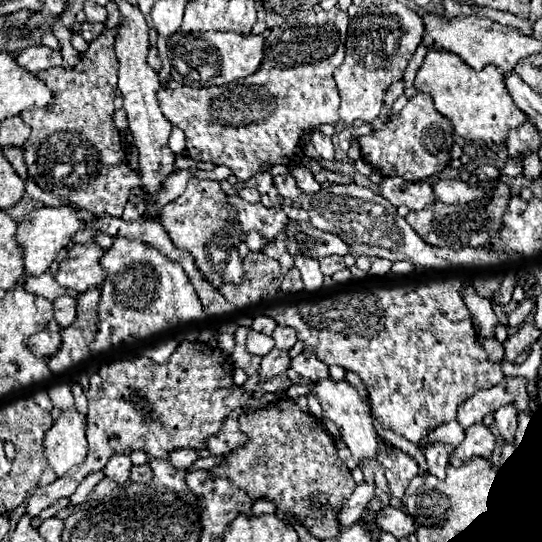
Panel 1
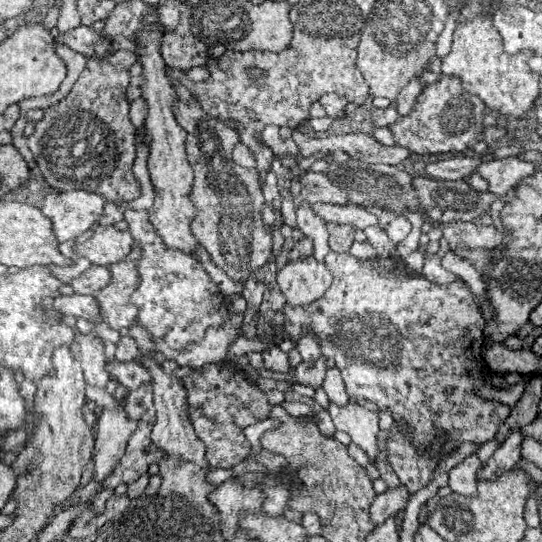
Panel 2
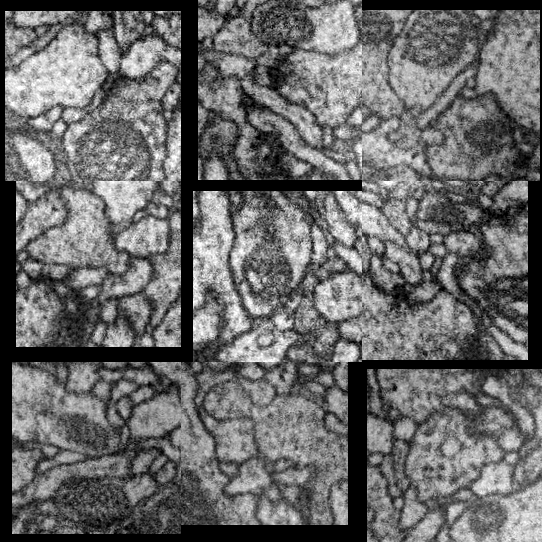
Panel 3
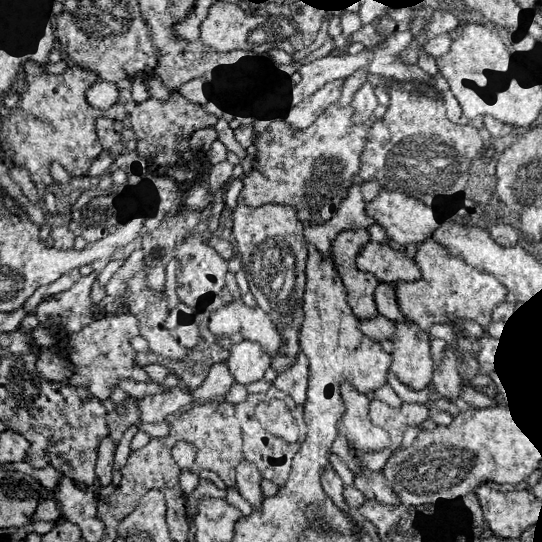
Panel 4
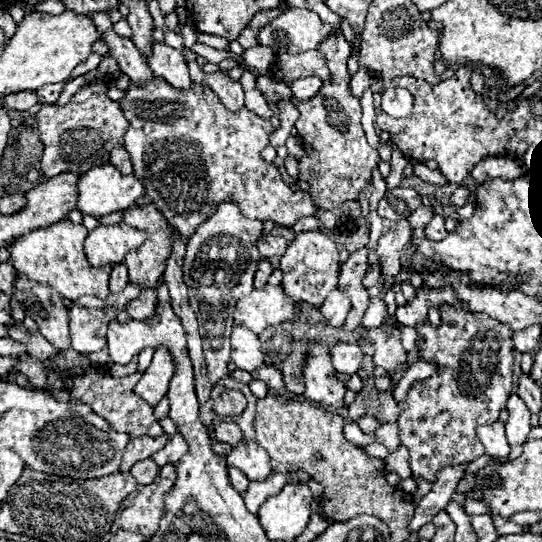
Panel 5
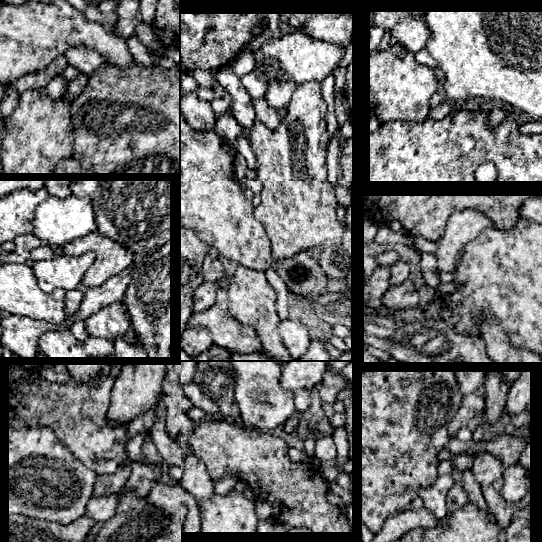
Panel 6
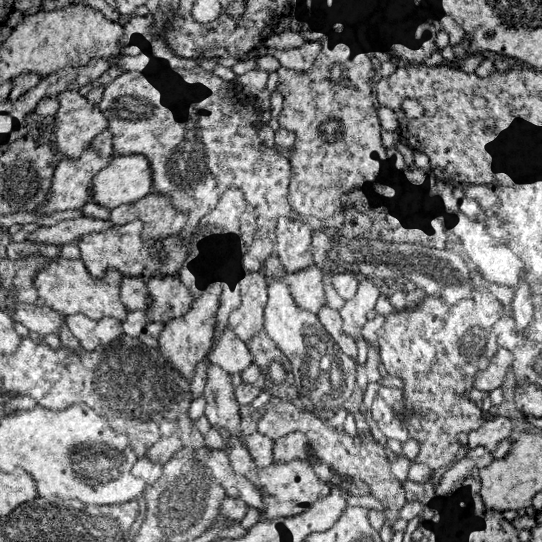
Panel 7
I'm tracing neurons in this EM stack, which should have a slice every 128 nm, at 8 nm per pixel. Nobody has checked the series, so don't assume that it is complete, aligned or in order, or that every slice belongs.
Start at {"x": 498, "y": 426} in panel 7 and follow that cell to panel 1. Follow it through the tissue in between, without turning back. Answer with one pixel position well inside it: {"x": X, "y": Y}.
{"x": 437, "y": 457}

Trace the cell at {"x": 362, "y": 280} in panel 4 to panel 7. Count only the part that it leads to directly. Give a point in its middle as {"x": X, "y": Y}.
{"x": 162, "y": 220}

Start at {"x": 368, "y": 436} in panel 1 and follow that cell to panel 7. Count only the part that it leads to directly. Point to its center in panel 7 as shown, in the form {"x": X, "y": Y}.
{"x": 313, "y": 354}

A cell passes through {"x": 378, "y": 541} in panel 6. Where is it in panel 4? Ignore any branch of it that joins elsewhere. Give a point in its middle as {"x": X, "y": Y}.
{"x": 76, "y": 506}

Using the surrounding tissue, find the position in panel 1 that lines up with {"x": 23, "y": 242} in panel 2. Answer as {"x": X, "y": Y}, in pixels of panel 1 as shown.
{"x": 4, "y": 264}

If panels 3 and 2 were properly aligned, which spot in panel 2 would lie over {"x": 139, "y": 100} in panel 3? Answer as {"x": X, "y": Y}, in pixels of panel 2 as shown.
{"x": 105, "y": 88}

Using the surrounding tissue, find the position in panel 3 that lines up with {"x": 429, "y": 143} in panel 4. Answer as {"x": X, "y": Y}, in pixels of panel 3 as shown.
{"x": 111, "y": 136}

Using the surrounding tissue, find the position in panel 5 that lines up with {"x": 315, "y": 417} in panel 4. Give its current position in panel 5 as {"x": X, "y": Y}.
{"x": 184, "y": 400}

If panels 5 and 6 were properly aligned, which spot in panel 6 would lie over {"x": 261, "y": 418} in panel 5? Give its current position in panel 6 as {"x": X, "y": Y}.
{"x": 203, "y": 443}

